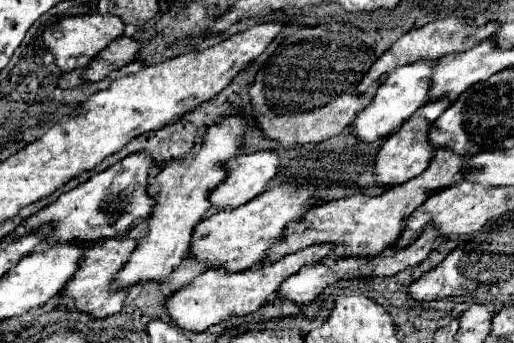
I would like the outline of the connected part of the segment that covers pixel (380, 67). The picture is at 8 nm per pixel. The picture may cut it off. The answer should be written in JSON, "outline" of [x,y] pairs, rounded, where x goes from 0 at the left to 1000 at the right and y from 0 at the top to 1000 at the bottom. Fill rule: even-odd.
{"outline":[[[850,55],[842,67],[831,67],[819,85],[804,85],[796,96],[788,96],[776,120],[768,120],[757,143],[747,152],[724,195],[708,216],[702,242],[695,248],[691,271],[702,277],[722,251],[722,239],[745,230],[747,222],[761,213],[767,201],[792,190],[792,184],[807,184],[807,178],[850,178],[862,160],[877,160],[877,155],[901,155],[912,149],[916,137],[924,137],[928,125],[951,114],[963,90],[967,90],[967,67],[947,67],[940,79],[916,79],[909,61],[901,55]]]}

